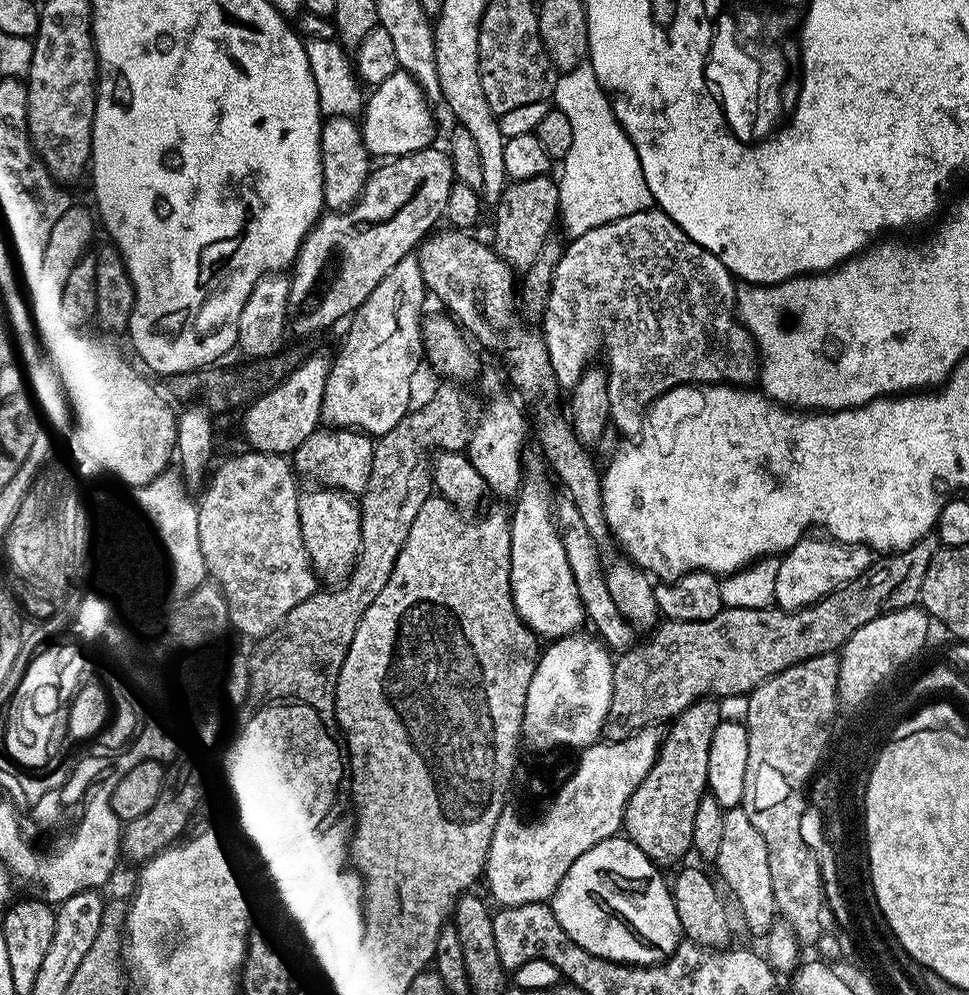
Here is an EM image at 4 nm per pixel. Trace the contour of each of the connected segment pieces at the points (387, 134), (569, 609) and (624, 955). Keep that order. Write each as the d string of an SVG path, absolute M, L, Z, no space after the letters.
M397 68L390 78L378 84L369 93L360 120L363 142L369 155L395 158L431 147L435 143L436 120L429 104L424 89L404 69Z
M532 472L523 477L519 492L514 497L516 509L511 509L512 545L510 546L510 582L512 597L516 609L525 624L536 633L537 637L548 636L549 641L559 640L561 636L570 636L581 631L586 624L584 607L580 601L578 586L574 574L570 572L570 561L566 559L566 546L562 546L560 531L556 528L552 488L548 485L549 477L540 472Z
M617 834L609 840L598 842L598 846L590 846L590 850L586 850L586 854L582 854L582 858L578 858L570 870L566 870L566 878L562 878L550 906L568 939L601 960L641 966L663 964L675 954L682 933L672 889L659 871L663 872L635 842L629 840L627 835Z

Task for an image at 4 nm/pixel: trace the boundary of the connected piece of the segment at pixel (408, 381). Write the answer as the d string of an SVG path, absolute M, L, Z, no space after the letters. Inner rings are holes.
M410 255L402 258L402 262L398 262L398 266L394 266L394 270L390 270L390 274L386 274L386 278L382 278L382 282L378 282L378 286L374 286L370 298L366 298L366 302L361 308L356 309L350 320L352 325L348 328L348 337L345 338L344 345L340 348L340 353L335 353L332 361L332 369L330 370L330 378L326 384L323 419L329 425L339 426L341 428L359 428L361 432L366 432L373 437L379 438L385 436L390 430L394 430L394 426L398 426L398 422L402 422L402 418L408 415L410 405L413 403L413 401L411 402L412 379L415 378L416 371L420 368L420 360L422 364L422 357L424 356L424 334L422 331L422 313L425 311L425 309L423 310L424 296L426 297L426 289L419 259L415 255Z

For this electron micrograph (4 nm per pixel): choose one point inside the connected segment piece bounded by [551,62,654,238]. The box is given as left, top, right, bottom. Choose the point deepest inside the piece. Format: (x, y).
(603, 180)

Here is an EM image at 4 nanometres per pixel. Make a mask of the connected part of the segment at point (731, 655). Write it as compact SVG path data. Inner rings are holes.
M929 534L906 550L881 555L873 559L872 565L858 578L854 578L838 591L831 592L829 596L824 596L811 608L800 608L796 612L785 612L775 606L758 610L724 608L714 618L706 618L706 622L665 619L649 635L653 636L645 644L637 643L615 657L612 666L612 697L604 723L603 739L610 741L630 738L638 730L659 725L659 720L667 721L679 716L682 710L689 708L696 700L711 696L743 697L751 694L771 676L777 676L782 670L798 662L815 656L839 653L850 634L854 634L854 630L862 630L866 622L874 622L874 618L887 612L911 608L919 601L926 570L930 570L930 562L934 562L934 554L941 547L940 537Z

